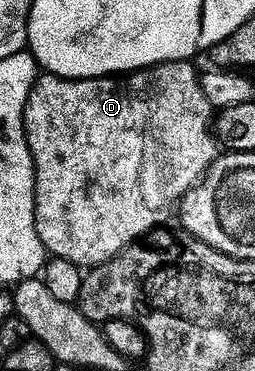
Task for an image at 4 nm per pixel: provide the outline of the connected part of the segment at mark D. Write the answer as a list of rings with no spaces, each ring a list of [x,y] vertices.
[[[188,60],[185,62],[166,62],[160,66],[150,66],[147,70],[136,70],[135,73],[126,76],[112,76],[109,78],[58,78],[55,74],[44,73],[42,76],[36,77],[35,86],[31,89],[31,95],[27,101],[27,107],[23,113],[25,120],[25,132],[27,133],[27,143],[31,149],[33,156],[33,164],[35,165],[35,223],[37,224],[37,236],[41,236],[41,244],[48,252],[51,258],[60,258],[61,260],[69,260],[74,266],[80,268],[94,268],[105,264],[109,260],[113,260],[123,250],[128,250],[130,246],[136,245],[140,240],[146,236],[150,230],[158,228],[162,222],[167,222],[171,218],[171,213],[176,213],[177,207],[182,203],[184,196],[189,191],[198,186],[207,174],[208,168],[215,163],[215,159],[221,153],[221,147],[217,141],[216,135],[212,133],[213,130],[213,107],[211,102],[205,96],[203,91],[203,83],[201,81],[200,71],[195,71],[196,63]]]

